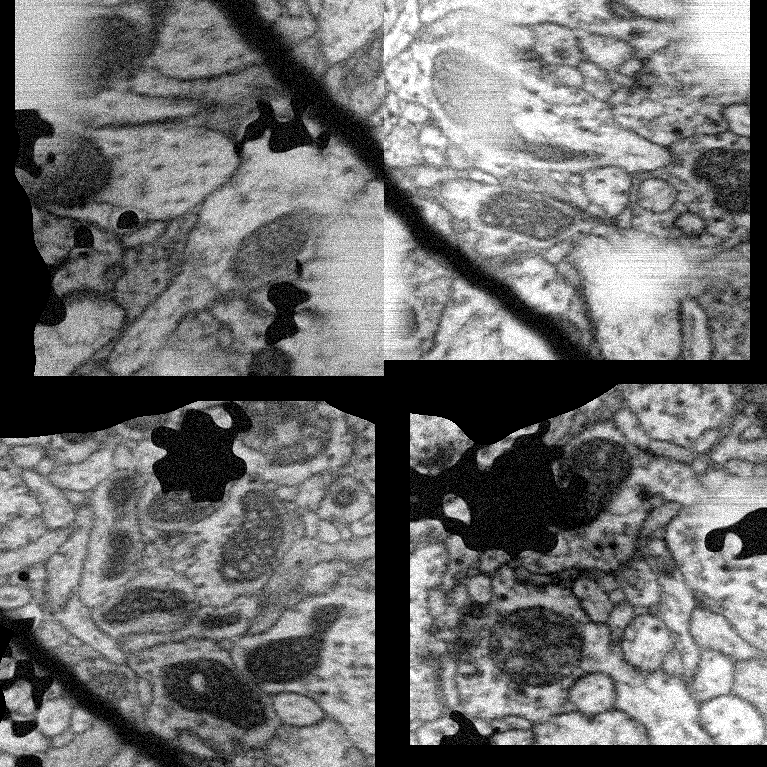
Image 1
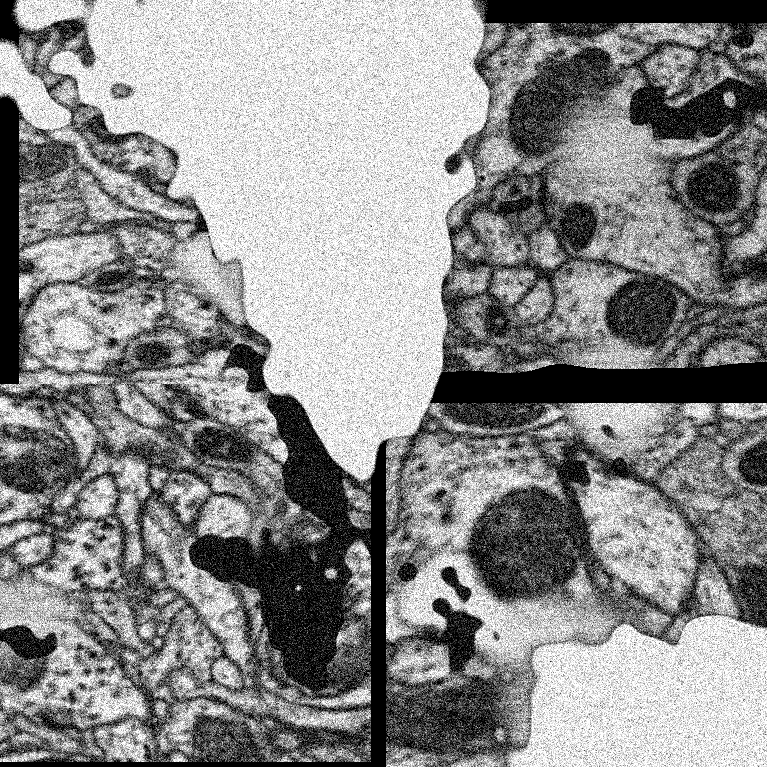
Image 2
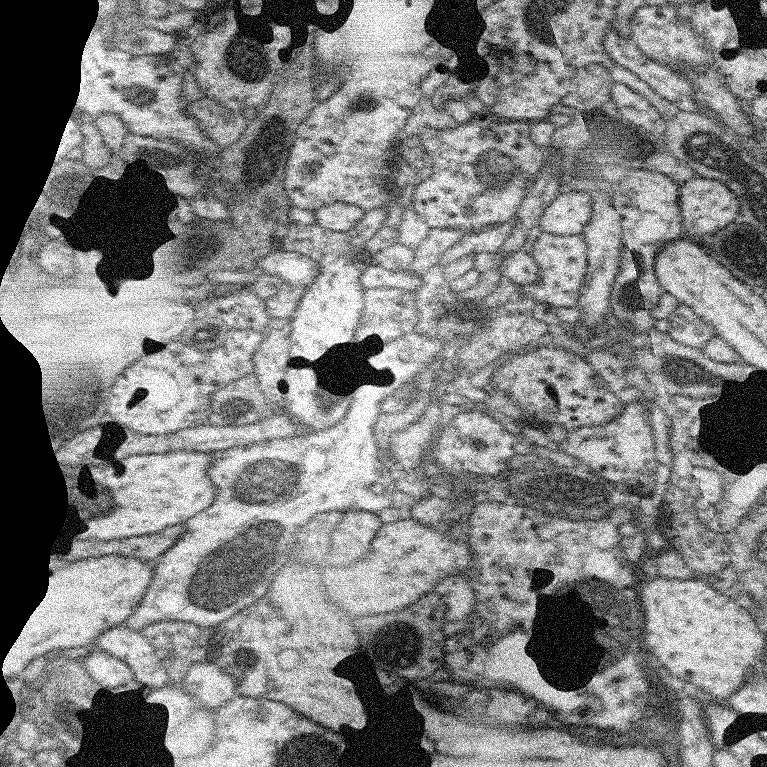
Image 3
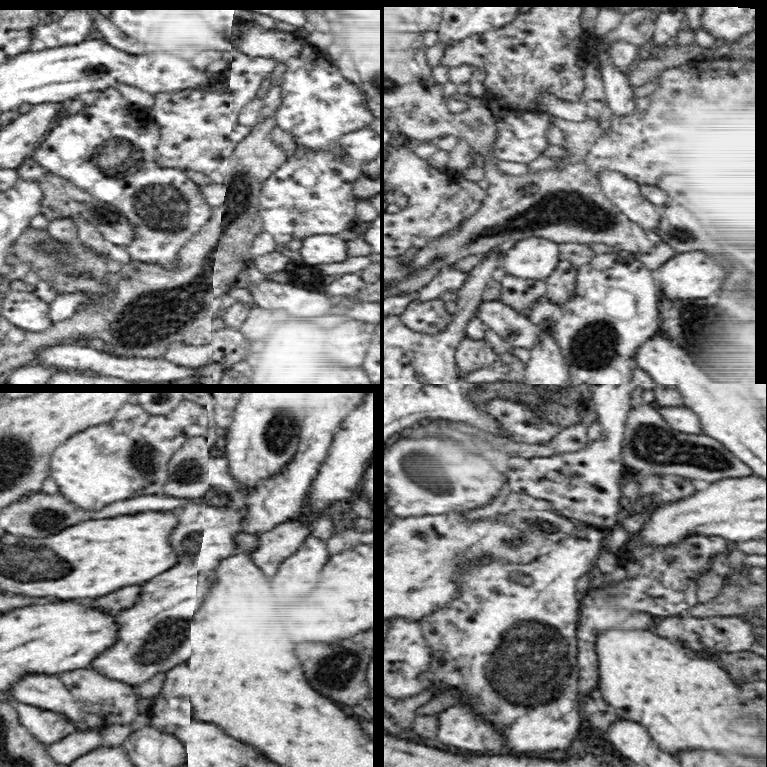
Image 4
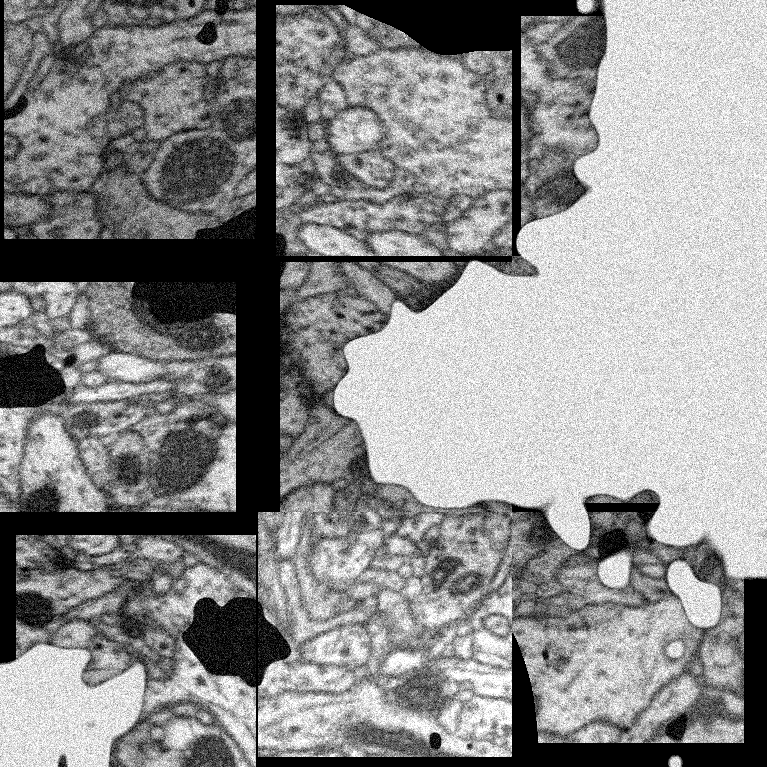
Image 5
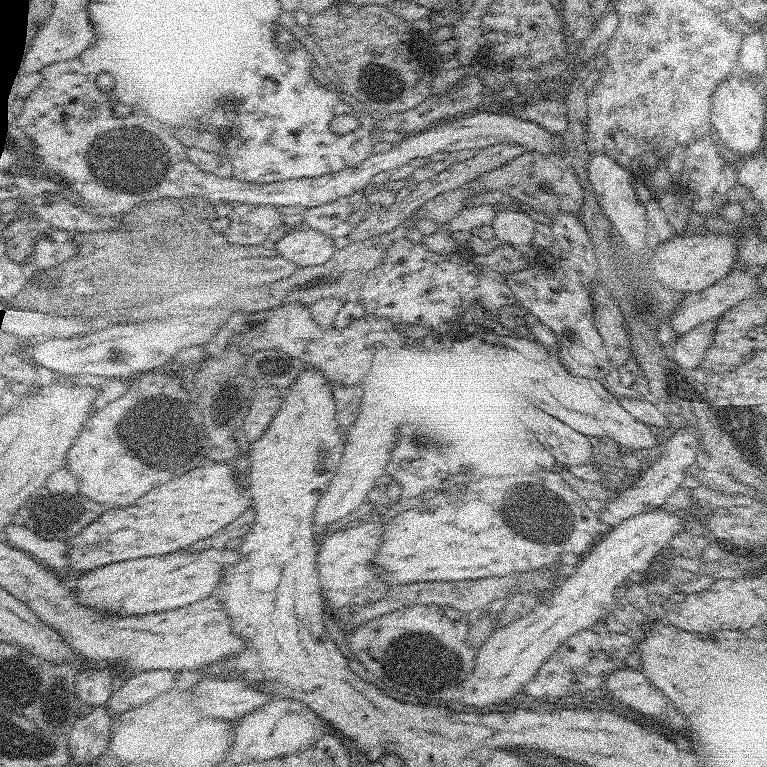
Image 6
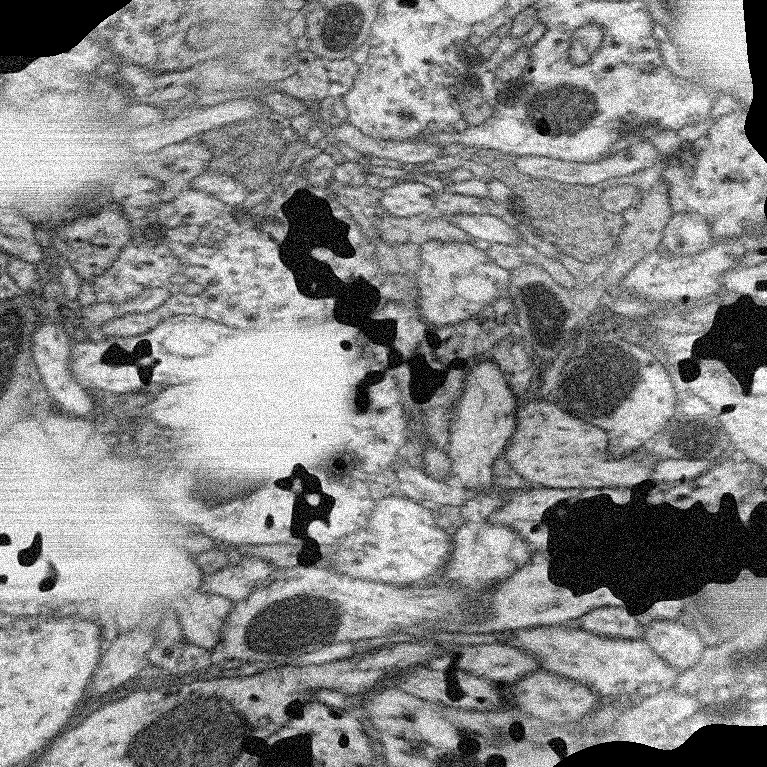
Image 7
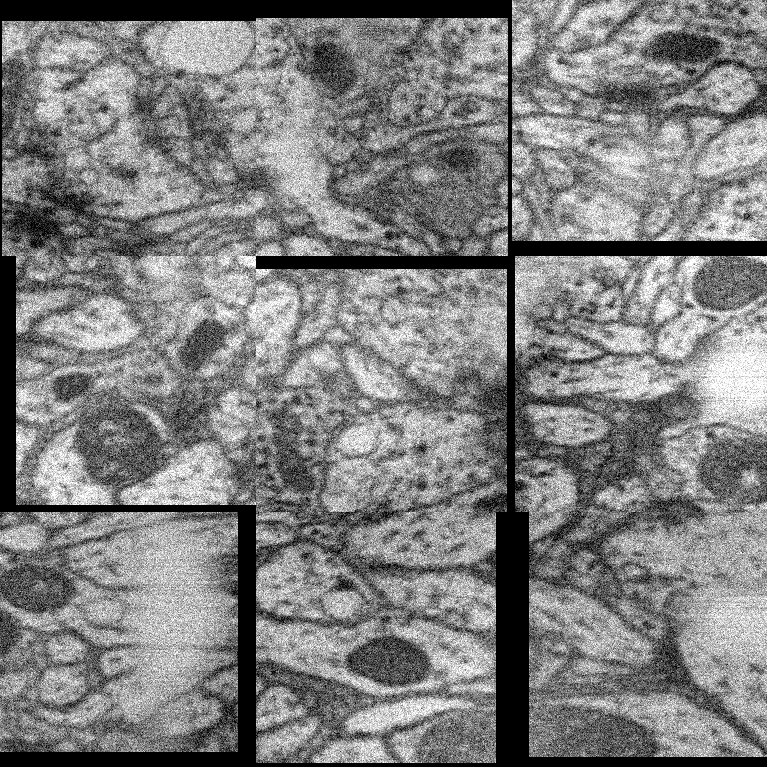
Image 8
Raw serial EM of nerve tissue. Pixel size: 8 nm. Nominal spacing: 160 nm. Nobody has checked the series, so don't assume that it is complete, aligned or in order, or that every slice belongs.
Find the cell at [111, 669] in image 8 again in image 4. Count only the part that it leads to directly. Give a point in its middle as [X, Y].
[83, 740]

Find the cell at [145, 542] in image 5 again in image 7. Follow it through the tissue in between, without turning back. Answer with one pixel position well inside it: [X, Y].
[225, 189]

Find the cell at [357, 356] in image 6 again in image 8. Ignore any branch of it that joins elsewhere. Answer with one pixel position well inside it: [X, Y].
[260, 339]

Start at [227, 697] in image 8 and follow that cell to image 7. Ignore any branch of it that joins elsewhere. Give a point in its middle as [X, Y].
[498, 662]

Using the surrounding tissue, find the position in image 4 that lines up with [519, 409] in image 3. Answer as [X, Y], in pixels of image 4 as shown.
[481, 443]

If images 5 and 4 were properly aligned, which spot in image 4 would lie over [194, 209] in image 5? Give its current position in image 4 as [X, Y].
[158, 247]

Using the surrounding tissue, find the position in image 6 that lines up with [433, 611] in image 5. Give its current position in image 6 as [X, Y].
[417, 101]

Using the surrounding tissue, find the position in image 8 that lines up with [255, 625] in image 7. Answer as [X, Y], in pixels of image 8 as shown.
[421, 660]

